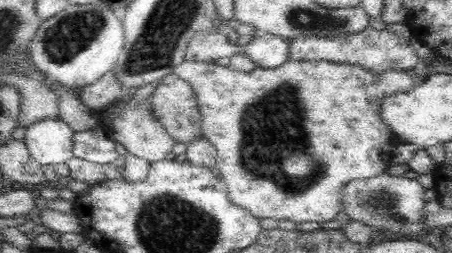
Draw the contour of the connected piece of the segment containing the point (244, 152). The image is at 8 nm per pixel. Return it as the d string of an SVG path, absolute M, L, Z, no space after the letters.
M289 59L284 65L276 68L262 69L260 66L257 66L253 71L243 73L236 71L232 66L220 66L216 63L202 60L183 60L180 65L174 67L174 74L179 79L186 81L193 88L194 94L196 94L196 103L202 120L203 137L217 149L216 169L219 170L219 177L224 182L228 198L232 200L232 203L246 208L251 215L260 220L264 218L272 218L278 221L283 219L296 224L306 222L317 222L320 224L332 221L336 219L338 212L342 209L342 202L340 202L342 187L348 181L382 175L384 174L384 169L391 164L392 149L394 149L398 141L394 132L390 132L388 126L378 116L382 97L384 95L409 93L418 84L418 79L409 71L404 72L392 69L387 71L386 74L376 76L358 65L330 63L329 61L299 62Z

